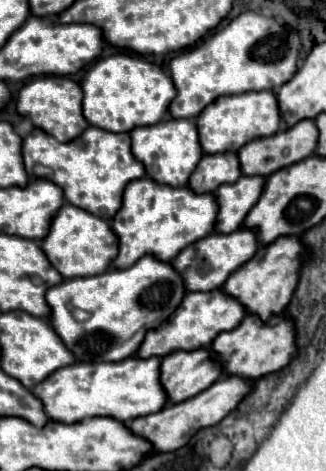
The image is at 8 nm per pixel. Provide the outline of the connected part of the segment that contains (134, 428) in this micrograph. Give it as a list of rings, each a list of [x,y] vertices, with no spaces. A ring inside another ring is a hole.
[[[222,376],[212,386],[202,390],[198,396],[188,398],[180,404],[168,404],[160,412],[154,412],[154,414],[148,414],[148,416],[142,416],[142,418],[134,418],[126,426],[132,434],[152,442],[154,452],[172,452],[172,450],[178,450],[178,448],[186,446],[190,442],[190,438],[200,428],[208,428],[208,426],[218,424],[230,410],[234,410],[238,406],[238,402],[250,390],[252,390],[252,382],[242,380],[238,376]]]

